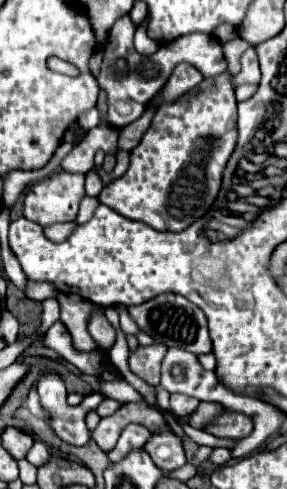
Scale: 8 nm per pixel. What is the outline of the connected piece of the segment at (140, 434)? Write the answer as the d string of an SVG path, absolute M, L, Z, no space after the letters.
M128 424L122 430L116 448L108 452L108 458L112 462L122 460L124 456L128 456L128 452L132 452L136 448L144 448L144 444L150 440L150 436L152 436L152 432L148 432L148 428L144 428L142 424Z

